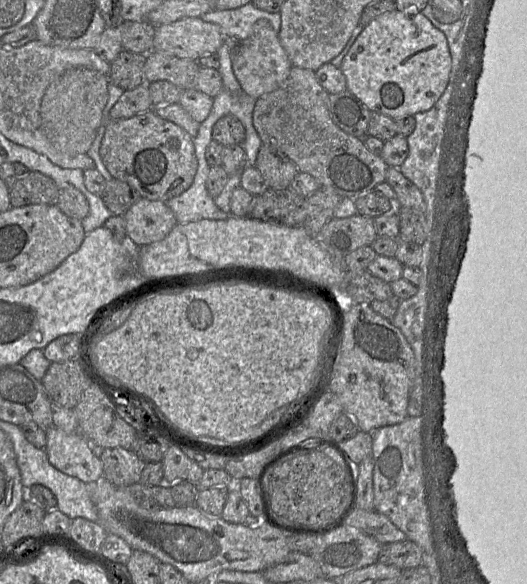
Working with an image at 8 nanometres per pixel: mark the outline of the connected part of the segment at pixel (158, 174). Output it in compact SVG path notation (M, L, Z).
M153 109L131 118L110 120L100 145L100 156L110 174L134 187L141 197L167 201L180 195L193 183L198 168L193 137L177 124L161 118Z

